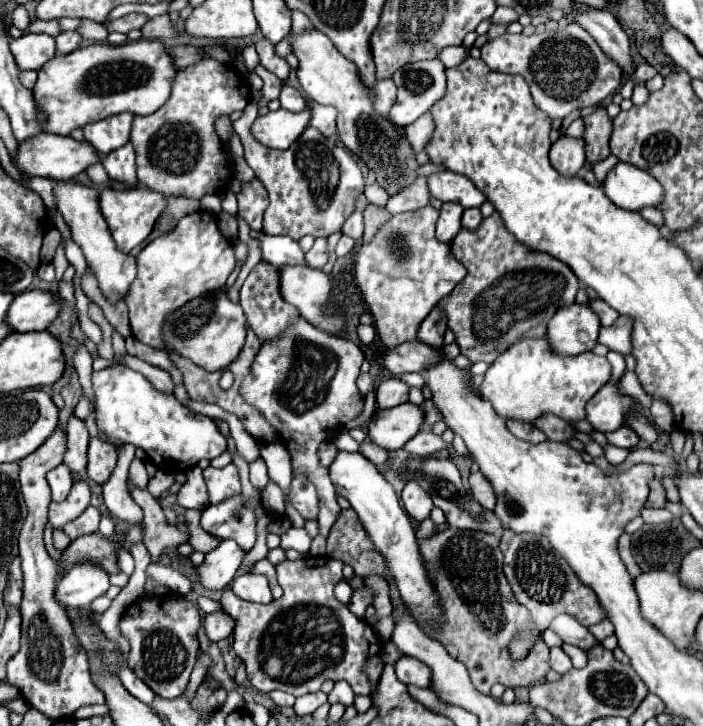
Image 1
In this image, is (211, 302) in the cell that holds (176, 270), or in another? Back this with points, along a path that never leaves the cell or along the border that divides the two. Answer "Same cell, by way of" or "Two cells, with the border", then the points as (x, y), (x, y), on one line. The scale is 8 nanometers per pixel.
Two cells, with the border (166, 349), (166, 344), (164, 339), (162, 339), (162, 327), (169, 314), (178, 310), (193, 298), (198, 298), (204, 293), (224, 288)

